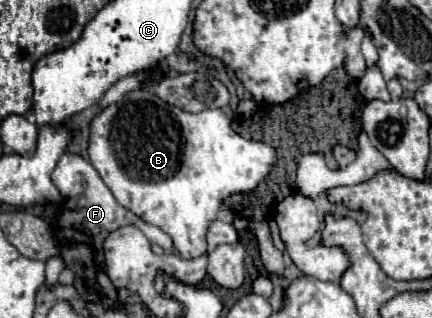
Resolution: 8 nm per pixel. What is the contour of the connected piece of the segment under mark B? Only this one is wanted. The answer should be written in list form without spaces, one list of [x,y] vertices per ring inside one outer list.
[[[151,90],[127,92],[119,102],[107,106],[91,122],[89,160],[113,192],[115,200],[153,226],[159,226],[173,240],[183,258],[199,258],[207,252],[207,230],[215,220],[219,204],[231,194],[253,190],[275,166],[277,154],[267,144],[245,140],[231,128],[231,118],[223,108],[207,108],[191,114],[169,106]]]

